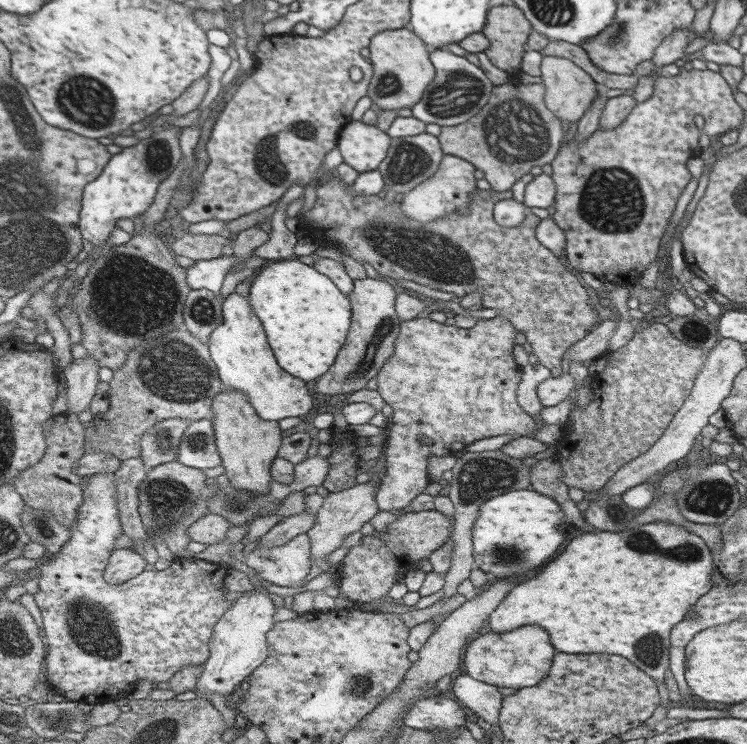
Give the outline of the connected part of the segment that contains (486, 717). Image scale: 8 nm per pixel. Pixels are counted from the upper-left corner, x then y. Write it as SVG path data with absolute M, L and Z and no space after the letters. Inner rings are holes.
M467 675L454 676L451 684L453 696L462 706L469 708L471 714L476 714L489 725L498 724L504 697L497 692L495 686L489 686L488 683Z

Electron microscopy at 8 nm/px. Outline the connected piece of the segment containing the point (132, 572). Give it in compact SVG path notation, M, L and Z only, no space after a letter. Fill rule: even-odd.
M115 549L106 566L104 577L108 583L121 584L133 580L152 567L147 560L133 549Z

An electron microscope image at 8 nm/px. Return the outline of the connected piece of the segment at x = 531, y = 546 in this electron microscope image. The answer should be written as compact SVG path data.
M521 489L485 500L473 521L471 536L474 563L498 579L523 576L527 570L547 560L563 544L567 526L563 522L563 512L552 498L545 498L533 489Z

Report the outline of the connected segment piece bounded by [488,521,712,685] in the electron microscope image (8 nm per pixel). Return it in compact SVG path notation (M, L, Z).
M663 521L650 522L637 530L631 528L619 534L581 534L573 538L565 550L535 578L523 580L505 595L497 609L490 614L489 628L501 633L526 624L537 624L549 634L549 638L553 638L553 648L557 652L621 654L659 685L667 670L665 656L669 650L671 626L683 620L689 606L696 604L695 600L703 597L712 586L711 557L707 546L694 533L675 524L663 524Z

